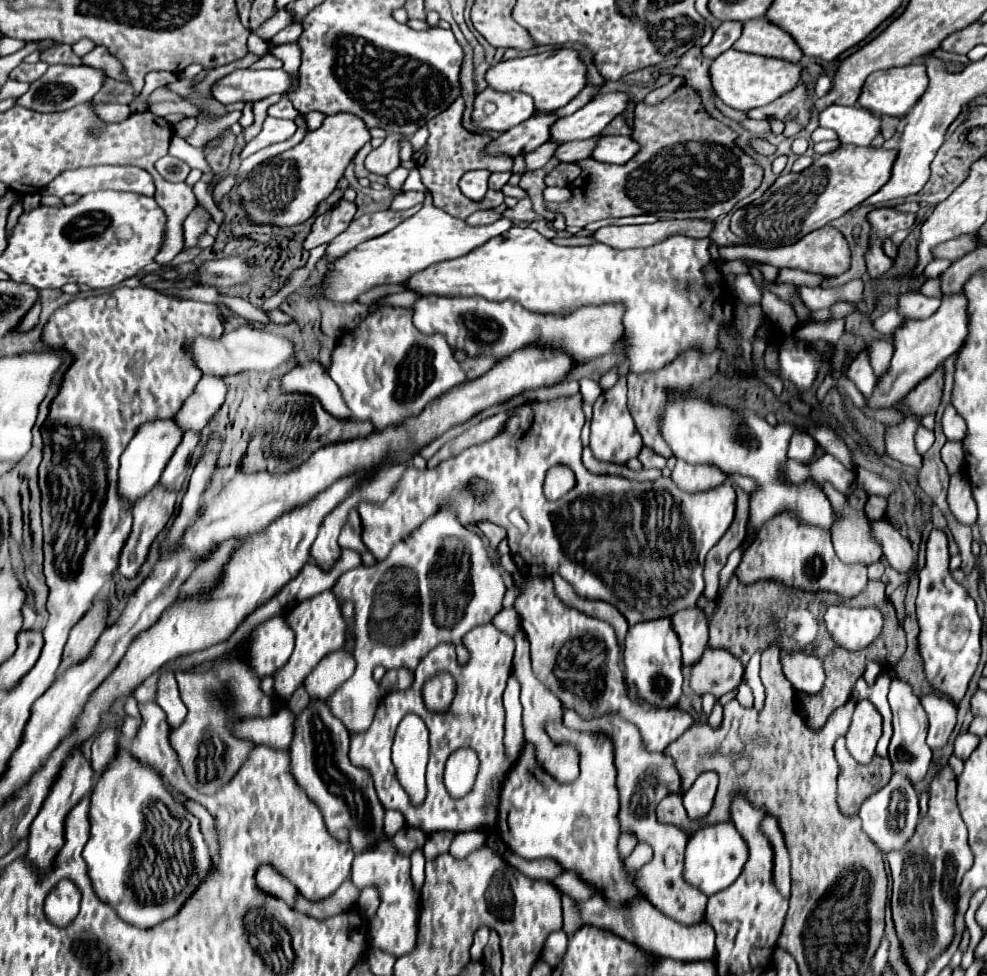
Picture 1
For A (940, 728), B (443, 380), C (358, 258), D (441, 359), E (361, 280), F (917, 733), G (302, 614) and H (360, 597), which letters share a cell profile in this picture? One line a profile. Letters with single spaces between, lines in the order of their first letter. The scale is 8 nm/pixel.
A
B D
C E
F
G
H

